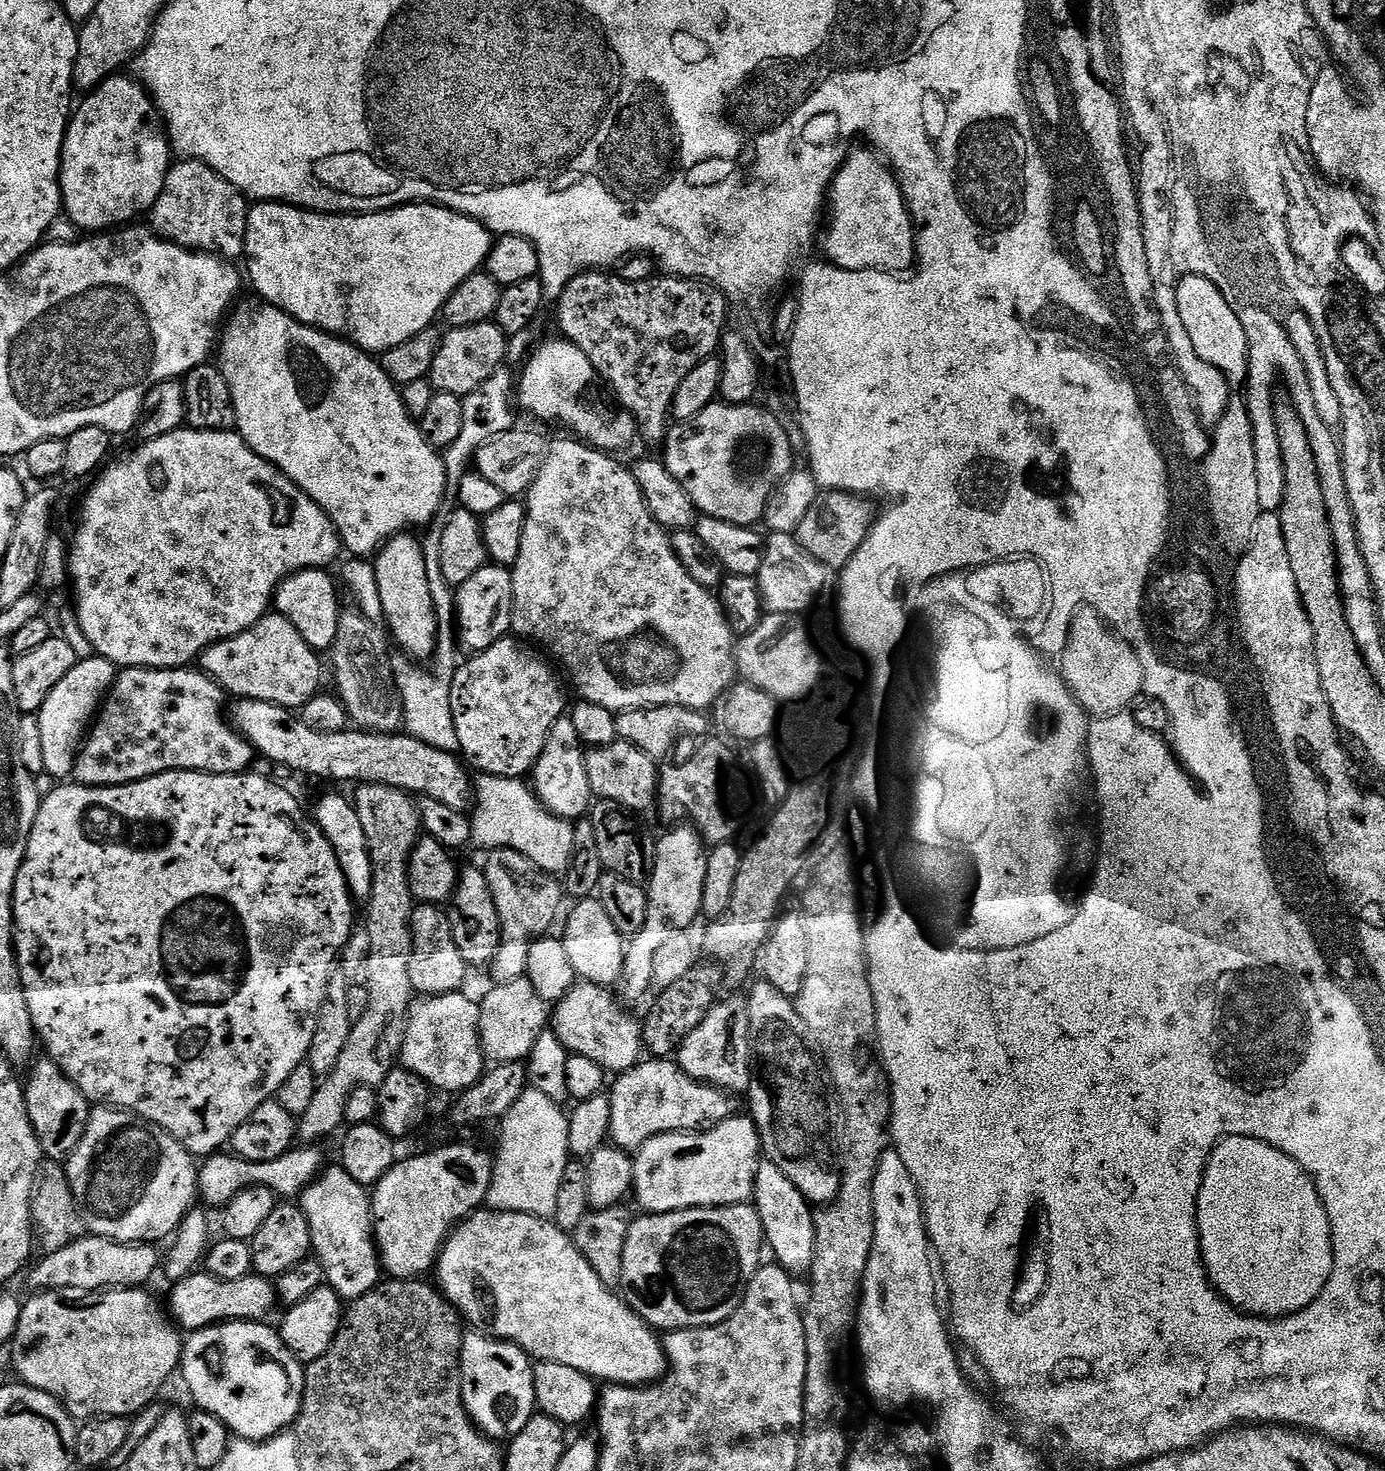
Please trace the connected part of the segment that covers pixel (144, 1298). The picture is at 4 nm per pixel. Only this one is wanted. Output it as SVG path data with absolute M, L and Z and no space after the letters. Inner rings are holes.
M143 1287L110 1288L96 1295L86 1294L80 1288L50 1288L32 1294L29 1300L25 1299L20 1305L18 1326L16 1327L16 1333L14 1333L10 1341L12 1364L16 1367L17 1374L20 1375L17 1377L23 1383L30 1385L31 1388L37 1388L53 1396L71 1414L73 1420L77 1422L87 1422L102 1416L123 1416L125 1418L136 1416L137 1413L143 1411L144 1408L151 1405L157 1399L155 1396L163 1390L164 1383L172 1375L174 1377L177 1375L180 1367L180 1356L184 1353L184 1340L182 1339L181 1329L170 1319L165 1305L161 1301L159 1304L150 1293L144 1291L148 1290L145 1290Z

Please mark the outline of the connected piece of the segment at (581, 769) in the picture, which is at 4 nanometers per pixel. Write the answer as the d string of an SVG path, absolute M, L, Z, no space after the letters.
M565 714L554 722L550 734L546 738L546 746L542 746L542 754L538 762L533 766L530 773L530 787L535 792L548 811L556 816L561 816L564 820L577 821L589 815L594 803L590 777L586 774L586 758L584 757L586 748L580 743L577 732L574 730L574 722L571 715Z

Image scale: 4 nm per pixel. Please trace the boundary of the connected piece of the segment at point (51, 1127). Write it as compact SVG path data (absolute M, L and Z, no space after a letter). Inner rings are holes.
M50 1058L43 1059L37 1059L31 1065L32 1073L29 1074L28 1080L26 1076L24 1084L24 1097L41 1153L49 1161L64 1162L76 1149L78 1142L82 1142L82 1134L88 1125L90 1101L54 1061Z

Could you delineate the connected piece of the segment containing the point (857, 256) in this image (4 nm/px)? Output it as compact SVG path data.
M892 171L888 176L888 186L886 188L878 188L874 186L874 192L862 192L862 194L850 194L850 196L836 196L836 204L828 204L828 206L836 206L836 216L828 216L828 230L824 238L824 252L827 256L827 261L838 268L850 270L851 272L865 272L865 271L886 271L893 274L904 274L904 272L915 265L917 261L916 255L916 234L915 234L915 224L912 221L911 209L907 202L907 197L899 179L895 176Z

